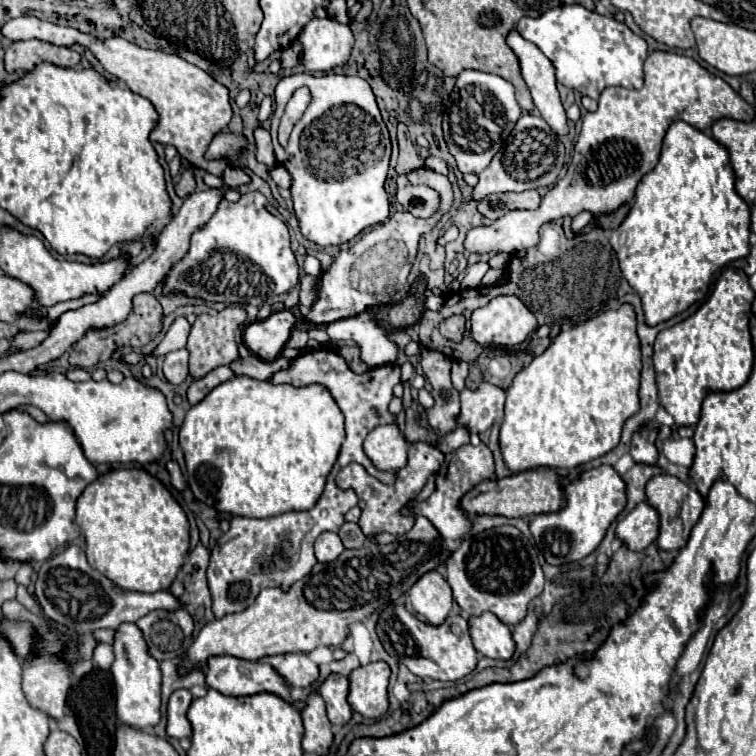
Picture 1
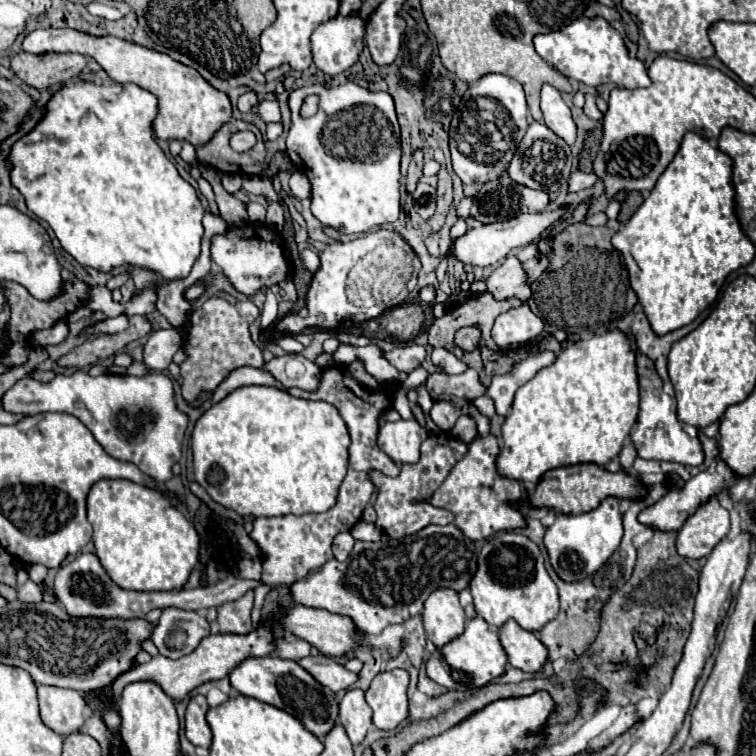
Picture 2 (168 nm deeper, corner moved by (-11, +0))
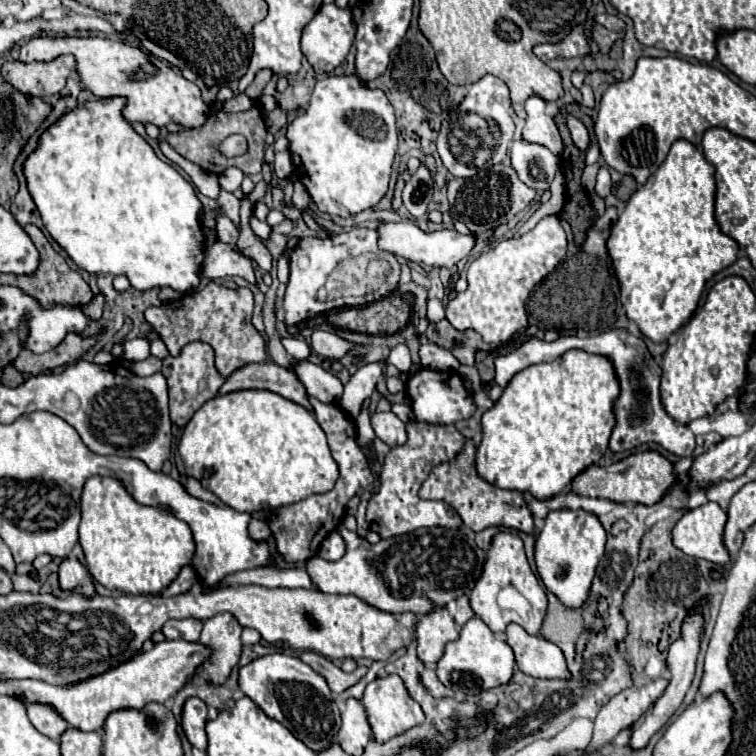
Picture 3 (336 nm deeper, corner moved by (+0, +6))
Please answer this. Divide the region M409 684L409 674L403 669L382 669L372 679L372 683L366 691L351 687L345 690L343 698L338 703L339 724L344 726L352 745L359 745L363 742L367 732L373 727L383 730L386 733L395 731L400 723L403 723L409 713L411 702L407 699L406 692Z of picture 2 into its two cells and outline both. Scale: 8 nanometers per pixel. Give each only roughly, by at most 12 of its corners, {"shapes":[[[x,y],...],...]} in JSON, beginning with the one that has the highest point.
{"shapes":[[[382,669],[365,691],[373,727],[395,731],[409,713],[409,674]],[[345,690],[338,718],[352,745],[373,728],[365,691]]]}

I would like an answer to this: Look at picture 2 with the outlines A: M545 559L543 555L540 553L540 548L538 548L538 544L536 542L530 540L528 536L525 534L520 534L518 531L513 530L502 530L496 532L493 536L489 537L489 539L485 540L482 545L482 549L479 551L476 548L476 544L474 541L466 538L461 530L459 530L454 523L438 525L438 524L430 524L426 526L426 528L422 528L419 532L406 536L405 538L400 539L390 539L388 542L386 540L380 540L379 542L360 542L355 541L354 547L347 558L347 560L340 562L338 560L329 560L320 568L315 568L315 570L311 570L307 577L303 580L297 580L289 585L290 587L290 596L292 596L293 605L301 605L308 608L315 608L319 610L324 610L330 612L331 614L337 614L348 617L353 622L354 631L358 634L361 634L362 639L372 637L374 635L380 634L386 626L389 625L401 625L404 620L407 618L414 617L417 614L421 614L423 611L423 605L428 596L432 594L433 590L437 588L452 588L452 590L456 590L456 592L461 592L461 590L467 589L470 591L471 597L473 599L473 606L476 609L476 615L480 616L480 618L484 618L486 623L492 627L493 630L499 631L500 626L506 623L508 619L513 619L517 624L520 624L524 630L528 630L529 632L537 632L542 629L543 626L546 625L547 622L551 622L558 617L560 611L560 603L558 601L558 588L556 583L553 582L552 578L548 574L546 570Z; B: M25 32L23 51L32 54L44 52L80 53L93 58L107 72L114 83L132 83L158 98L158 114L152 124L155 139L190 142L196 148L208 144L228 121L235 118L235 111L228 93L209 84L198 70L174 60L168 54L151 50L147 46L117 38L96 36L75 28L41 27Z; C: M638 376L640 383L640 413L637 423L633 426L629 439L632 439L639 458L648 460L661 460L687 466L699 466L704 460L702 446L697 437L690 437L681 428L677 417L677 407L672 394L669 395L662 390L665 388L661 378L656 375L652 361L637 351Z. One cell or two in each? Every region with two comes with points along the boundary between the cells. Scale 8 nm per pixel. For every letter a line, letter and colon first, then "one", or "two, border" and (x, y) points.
A: two, border (479, 551), (476, 554), (475, 571), (469, 580), (467, 589)
B: one
C: one

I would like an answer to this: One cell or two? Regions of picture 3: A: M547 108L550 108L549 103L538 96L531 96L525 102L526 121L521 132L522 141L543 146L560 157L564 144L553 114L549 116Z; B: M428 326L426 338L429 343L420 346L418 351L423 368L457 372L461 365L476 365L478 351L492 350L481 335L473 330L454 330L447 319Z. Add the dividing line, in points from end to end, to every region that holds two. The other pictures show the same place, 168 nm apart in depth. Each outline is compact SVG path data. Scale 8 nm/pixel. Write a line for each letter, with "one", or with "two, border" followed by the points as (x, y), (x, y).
A: one
B: two, border (429, 341), (443, 346), (462, 364)

